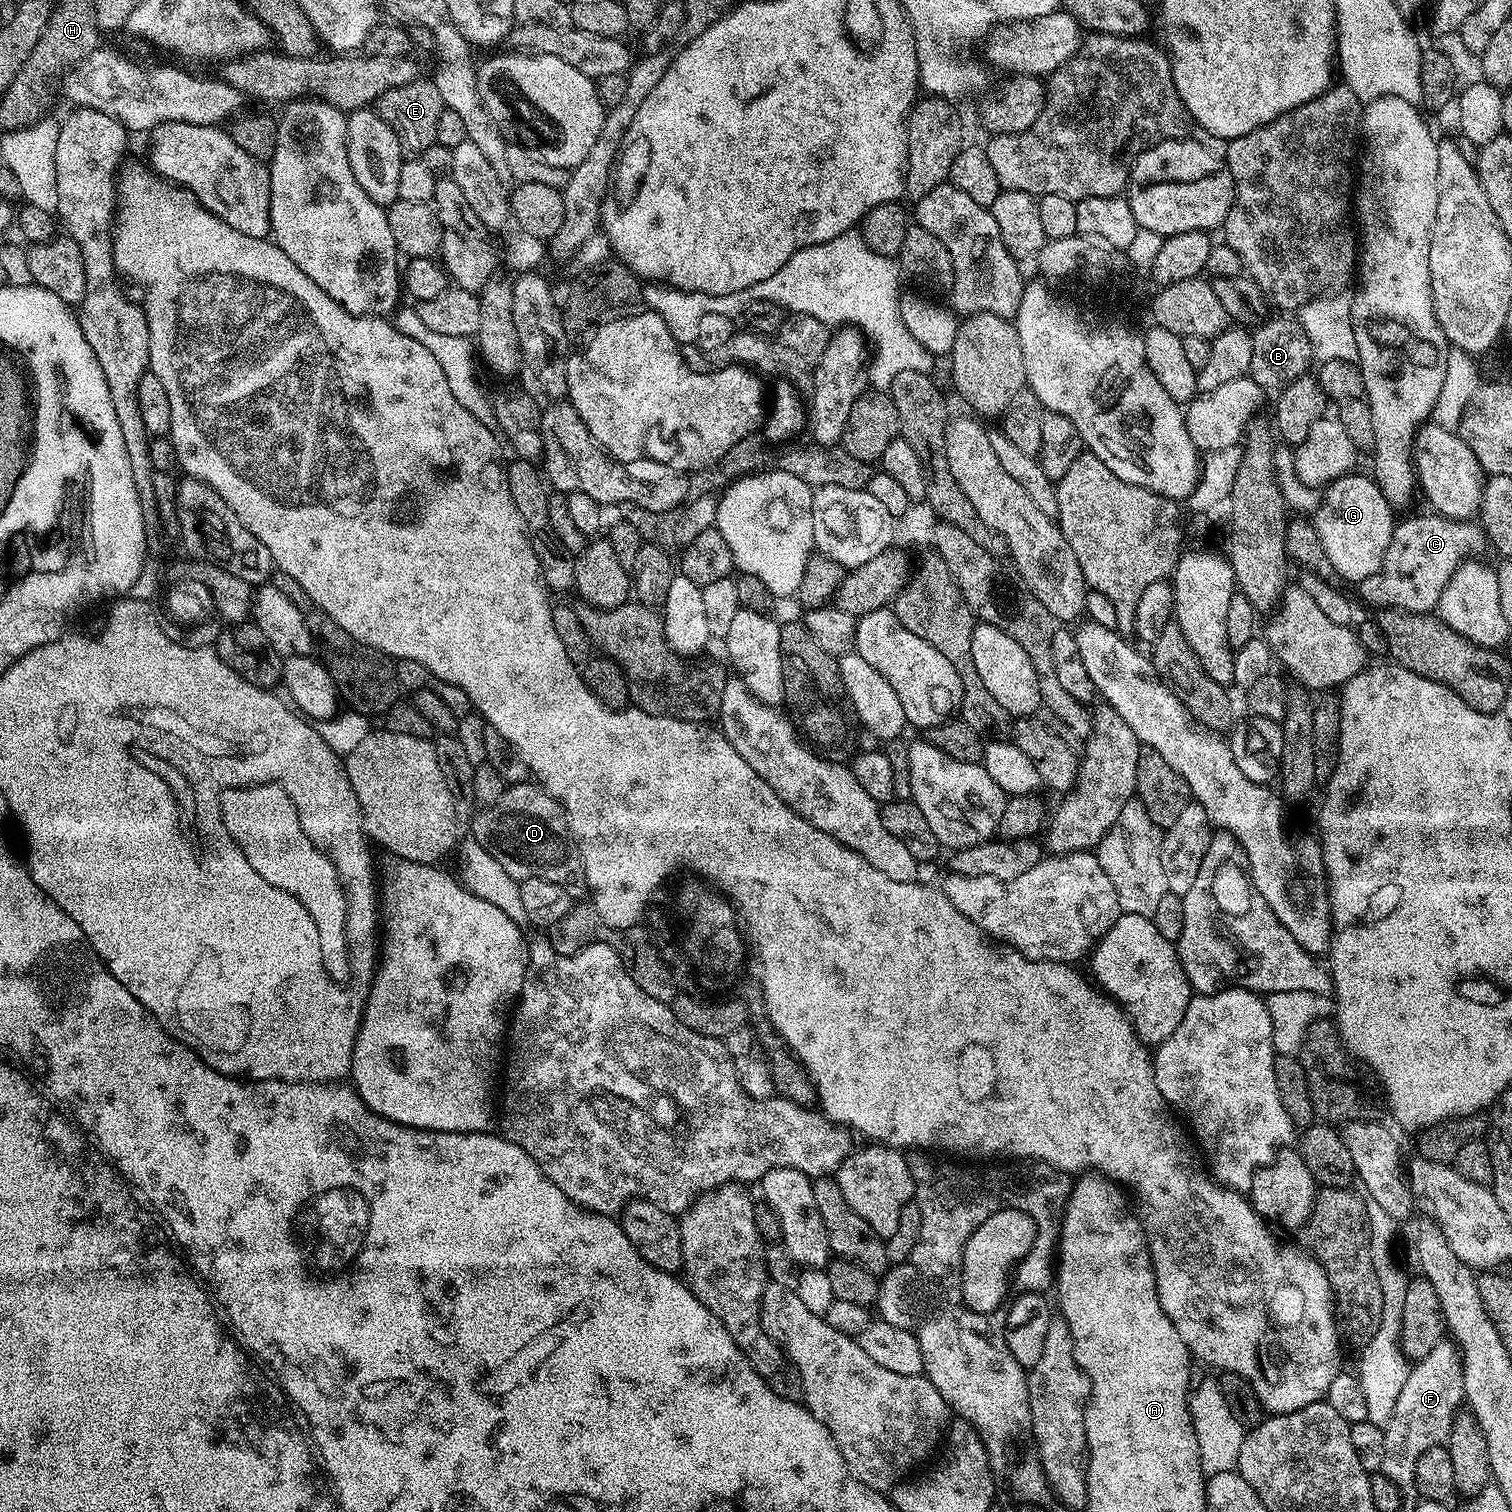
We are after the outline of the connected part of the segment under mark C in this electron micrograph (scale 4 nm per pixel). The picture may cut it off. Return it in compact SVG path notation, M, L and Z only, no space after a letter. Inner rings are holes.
M1439 514L1427 515L1408 516L1393 527L1382 566L1358 585L1361 598L1375 610L1397 608L1403 612L1431 613L1439 605L1442 590L1462 559L1486 548L1486 537L1475 523L1448 520Z

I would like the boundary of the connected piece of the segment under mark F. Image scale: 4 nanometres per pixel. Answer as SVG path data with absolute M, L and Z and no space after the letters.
M1445 1338L1421 1360L1408 1369L1404 1385L1395 1393L1396 1405L1391 1405L1390 1415L1383 1425L1384 1457L1380 1471L1404 1495L1404 1508L1415 1509L1418 1503L1414 1465L1430 1446L1444 1444L1450 1434L1452 1419L1465 1403L1464 1361L1460 1349L1451 1339Z

